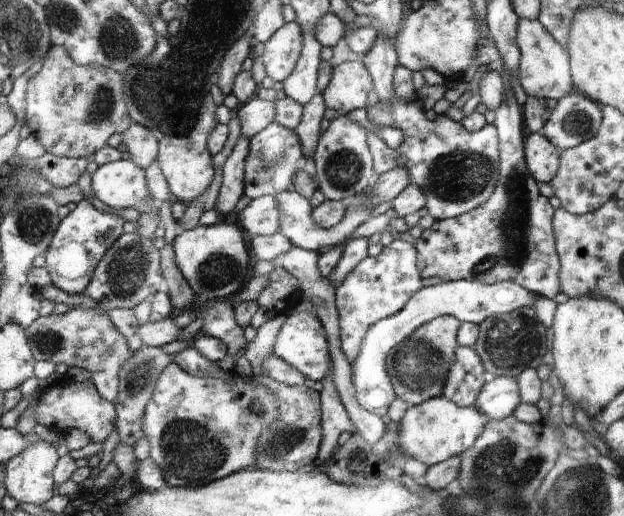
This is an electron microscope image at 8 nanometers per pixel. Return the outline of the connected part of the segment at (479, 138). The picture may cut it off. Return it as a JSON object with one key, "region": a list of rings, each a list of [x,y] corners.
{"region":[[[392,93],[390,101],[379,101],[367,112],[374,127],[396,127],[402,132],[403,140],[396,149],[397,166],[408,171],[410,185],[422,190],[428,214],[436,221],[467,214],[496,193],[496,183],[500,183],[500,157],[498,128],[493,123],[471,132],[446,114],[430,121],[416,101],[404,101],[396,93]]]}

